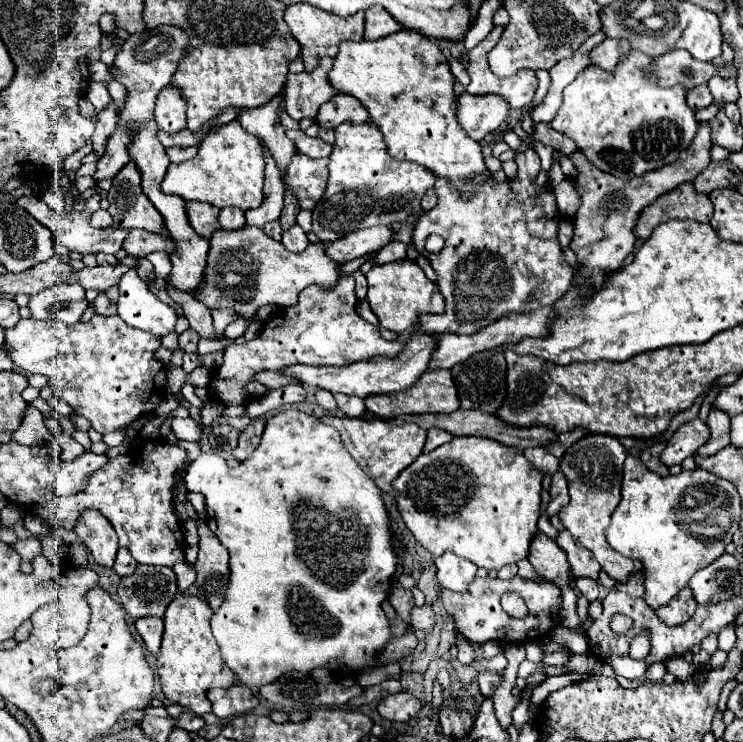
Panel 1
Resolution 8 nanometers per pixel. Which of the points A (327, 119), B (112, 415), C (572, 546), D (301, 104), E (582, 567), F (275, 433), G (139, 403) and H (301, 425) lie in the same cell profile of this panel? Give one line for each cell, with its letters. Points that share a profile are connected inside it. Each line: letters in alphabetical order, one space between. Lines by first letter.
A
B G
C E
D
F H

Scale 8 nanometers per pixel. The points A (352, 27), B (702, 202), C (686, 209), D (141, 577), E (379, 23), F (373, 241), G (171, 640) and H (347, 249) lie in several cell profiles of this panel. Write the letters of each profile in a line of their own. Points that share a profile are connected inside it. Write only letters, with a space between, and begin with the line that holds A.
A
B C
D
E
F H
G

